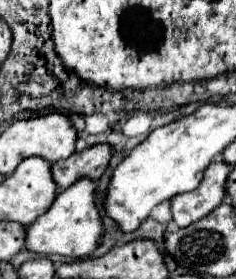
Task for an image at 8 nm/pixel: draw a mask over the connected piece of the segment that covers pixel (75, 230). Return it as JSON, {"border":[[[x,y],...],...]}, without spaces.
{"border":[[[80,179],[66,191],[60,191],[50,205],[50,209],[40,215],[30,227],[26,227],[26,249],[44,257],[62,255],[72,259],[84,259],[92,255],[98,247],[98,239],[102,237],[102,221],[98,217],[98,209],[94,203],[96,183],[90,179]]]}

